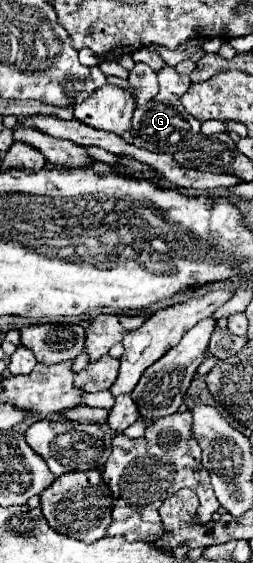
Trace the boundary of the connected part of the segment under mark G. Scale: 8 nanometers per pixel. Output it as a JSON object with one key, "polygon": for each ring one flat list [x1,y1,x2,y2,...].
{"polygon":[[164,66,158,70,158,82,160,82,160,92,150,102,144,102,142,106,134,108,130,134,134,138,134,144,146,150,172,154,174,150,178,150,178,146,186,146,188,140,200,132,200,122,192,118,180,104,180,96,190,86,188,76,180,76,172,66]]}

